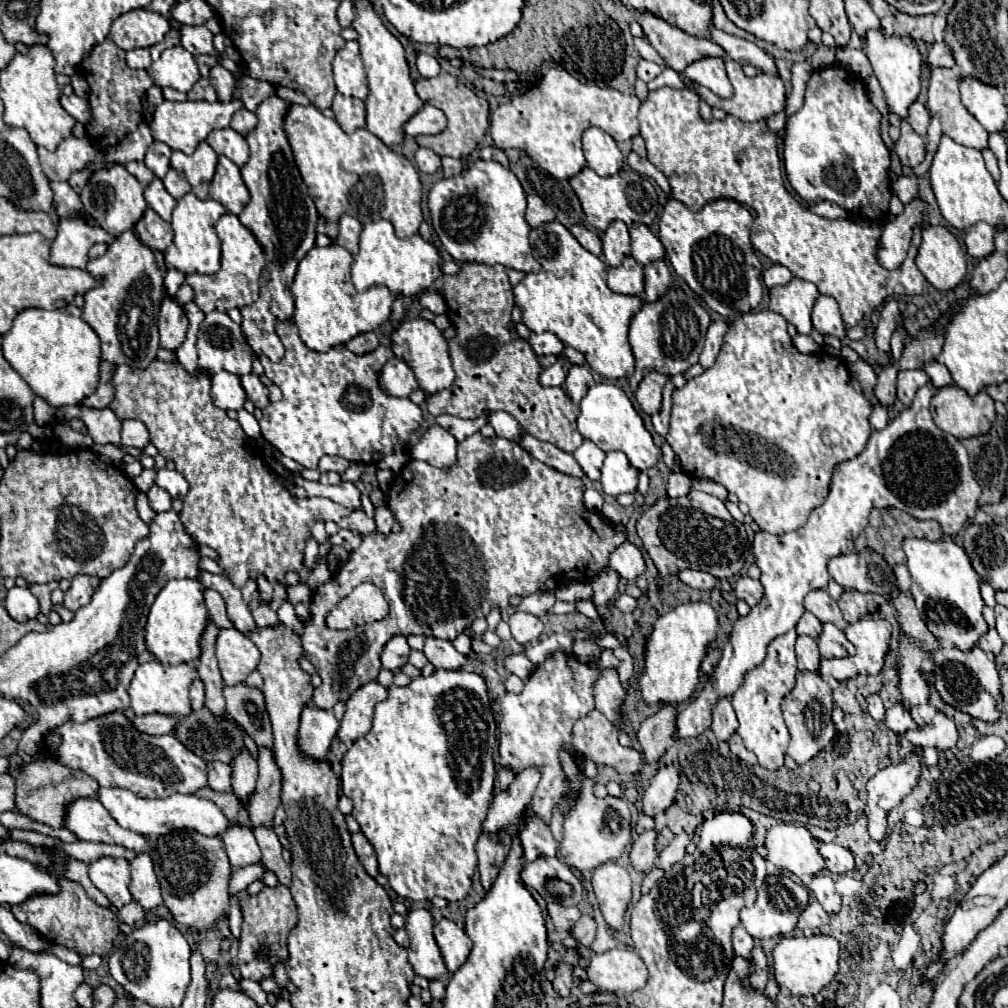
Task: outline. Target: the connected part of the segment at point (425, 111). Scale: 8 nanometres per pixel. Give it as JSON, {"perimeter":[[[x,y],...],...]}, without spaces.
{"perimeter":[[[425,105],[421,111],[417,111],[405,125],[403,131],[405,135],[435,135],[441,133],[443,127],[447,125],[447,119],[443,115],[443,111],[439,111],[433,105]]]}

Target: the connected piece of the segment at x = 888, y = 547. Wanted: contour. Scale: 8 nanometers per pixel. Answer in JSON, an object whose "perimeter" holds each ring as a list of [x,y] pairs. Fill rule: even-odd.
{"perimeter":[[[893,507],[891,509],[873,509],[871,515],[869,515],[869,525],[855,539],[855,551],[873,549],[893,567],[897,563],[905,563],[905,555],[903,555],[903,549],[901,549],[901,541],[905,537],[923,537],[923,539],[939,541],[943,537],[943,529],[937,521],[919,521],[919,519],[907,515],[905,511],[899,511],[899,509],[893,509]]]}

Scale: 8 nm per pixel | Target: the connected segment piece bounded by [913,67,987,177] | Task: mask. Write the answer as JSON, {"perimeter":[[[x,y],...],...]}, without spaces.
{"perimeter":[[[933,67],[931,69],[931,81],[929,81],[929,93],[927,93],[927,107],[931,111],[931,125],[929,125],[929,133],[927,133],[927,151],[925,151],[925,161],[919,163],[913,173],[917,177],[925,177],[929,167],[931,167],[931,159],[935,155],[935,149],[939,145],[941,135],[949,135],[953,141],[965,145],[965,147],[975,147],[975,149],[983,149],[987,147],[987,131],[981,127],[981,123],[963,107],[961,99],[959,99],[959,77],[953,69],[947,67]]]}

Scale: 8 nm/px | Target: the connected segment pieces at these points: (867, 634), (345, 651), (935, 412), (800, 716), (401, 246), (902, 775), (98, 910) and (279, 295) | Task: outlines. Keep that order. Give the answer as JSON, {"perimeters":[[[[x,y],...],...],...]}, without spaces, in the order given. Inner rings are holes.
{"perimeters":[[[[867,617],[867,619],[861,619],[857,623],[849,623],[847,629],[845,629],[845,635],[847,639],[853,643],[855,647],[855,655],[849,655],[849,657],[821,657],[821,663],[819,663],[819,675],[821,677],[835,677],[837,681],[845,681],[845,679],[855,678],[859,675],[875,675],[881,671],[883,667],[883,657],[889,649],[889,635],[891,635],[891,625],[883,619],[873,619],[873,617]]],[[[475,433],[471,437],[467,437],[465,441],[461,441],[457,445],[457,461],[453,467],[449,469],[439,469],[439,467],[433,467],[425,461],[409,461],[401,473],[395,477],[393,483],[399,483],[399,485],[391,485],[391,491],[387,495],[387,507],[393,511],[393,517],[395,521],[401,525],[401,531],[399,533],[389,533],[387,537],[381,537],[381,535],[367,535],[361,543],[361,547],[357,551],[353,551],[349,555],[349,561],[345,563],[345,567],[341,571],[337,571],[325,585],[319,585],[317,591],[313,593],[313,603],[311,603],[311,623],[305,627],[303,631],[303,647],[305,647],[305,653],[307,657],[313,661],[317,673],[321,675],[323,683],[315,689],[313,693],[313,699],[309,701],[309,705],[317,707],[317,709],[323,709],[323,711],[331,711],[333,705],[337,701],[347,701],[363,683],[369,683],[369,681],[375,681],[379,671],[381,671],[381,661],[379,661],[379,655],[381,655],[381,649],[383,645],[393,637],[393,635],[435,635],[435,637],[441,637],[441,639],[453,639],[455,635],[463,633],[465,627],[469,629],[471,623],[479,617],[487,617],[491,609],[501,609],[505,611],[507,609],[507,601],[511,595],[519,595],[519,597],[527,597],[535,591],[553,591],[555,587],[563,585],[563,583],[571,583],[571,581],[593,581],[605,567],[609,567],[609,555],[611,551],[615,551],[619,545],[623,545],[627,541],[627,529],[625,525],[611,525],[609,521],[601,519],[601,515],[589,511],[583,503],[583,493],[585,493],[585,483],[577,477],[571,477],[571,475],[565,475],[537,459],[533,459],[525,449],[521,449],[515,441],[509,441],[509,439],[501,439],[501,437],[495,437],[495,439],[483,439],[481,433]],[[409,557],[411,557],[411,597],[407,597],[407,571],[409,571]],[[359,583],[373,583],[375,587],[379,587],[383,593],[387,593],[387,587],[393,587],[389,591],[395,591],[395,603],[393,601],[387,601],[389,603],[389,615],[383,619],[383,621],[377,621],[373,625],[363,625],[363,627],[357,627],[355,631],[351,629],[345,629],[345,631],[333,631],[333,629],[327,629],[323,619],[325,615],[329,613],[331,607],[335,607],[343,597],[347,597],[353,587],[357,587]]],[[[949,385],[937,389],[933,395],[931,415],[939,429],[957,439],[967,439],[973,435],[983,435],[991,429],[995,407],[993,399],[985,391],[969,397],[963,389]]],[[[799,671],[797,673],[797,685],[793,687],[793,691],[783,699],[781,703],[783,709],[783,719],[785,725],[789,727],[791,733],[791,743],[787,753],[799,763],[807,763],[809,759],[813,759],[833,737],[835,737],[835,727],[831,721],[831,709],[833,709],[833,701],[831,701],[831,687],[825,679],[821,679],[817,673],[811,671]]],[[[375,221],[363,227],[359,235],[359,253],[353,257],[351,281],[359,293],[373,285],[387,287],[393,295],[417,297],[427,291],[437,277],[441,277],[441,255],[435,245],[413,235],[409,239],[397,239],[389,221]]],[[[919,745],[897,765],[877,771],[867,783],[867,817],[869,817],[869,835],[875,841],[881,841],[885,835],[887,819],[885,813],[899,805],[899,801],[913,791],[919,781],[923,767],[923,749]]],[[[59,877],[61,891],[59,895],[35,895],[35,899],[27,899],[27,903],[19,903],[11,907],[11,913],[21,923],[35,927],[47,941],[63,945],[75,953],[83,955],[107,955],[113,947],[113,939],[119,933],[117,915],[111,909],[99,907],[93,899],[87,897],[79,883],[71,883],[69,879]]],[[[277,95],[269,97],[257,107],[257,127],[245,137],[251,149],[251,159],[241,167],[251,201],[239,215],[239,221],[255,235],[265,253],[265,267],[259,279],[259,299],[241,309],[241,331],[253,355],[265,355],[271,361],[281,361],[285,355],[285,347],[277,335],[277,325],[291,321],[293,317],[295,305],[289,289],[299,261],[309,249],[315,247],[315,223],[319,219],[315,203],[307,195],[307,187],[295,167],[291,147],[283,131],[287,107],[289,103]]]]}

